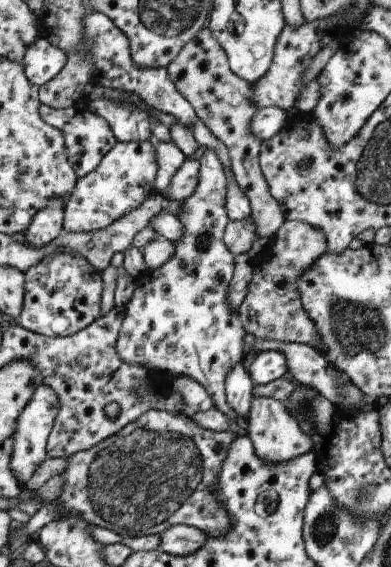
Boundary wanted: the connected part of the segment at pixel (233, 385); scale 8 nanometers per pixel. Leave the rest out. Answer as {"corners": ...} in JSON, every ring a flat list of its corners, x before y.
{"corners":[[238,362,225,377,224,397,231,410,243,424,246,419,252,399,254,384,249,378,248,372]]}

